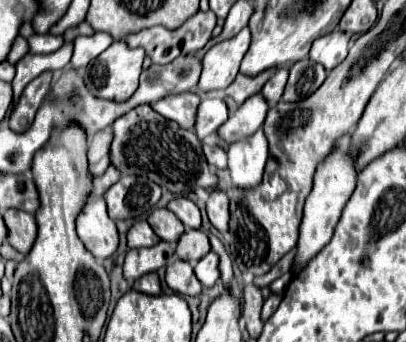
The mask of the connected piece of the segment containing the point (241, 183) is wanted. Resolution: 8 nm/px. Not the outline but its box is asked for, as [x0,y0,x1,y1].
[229,129,267,189]

